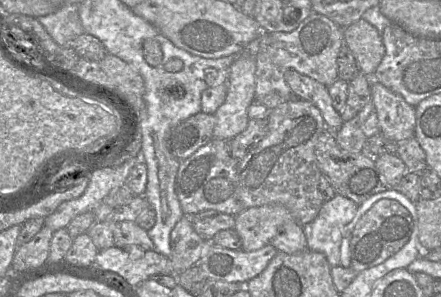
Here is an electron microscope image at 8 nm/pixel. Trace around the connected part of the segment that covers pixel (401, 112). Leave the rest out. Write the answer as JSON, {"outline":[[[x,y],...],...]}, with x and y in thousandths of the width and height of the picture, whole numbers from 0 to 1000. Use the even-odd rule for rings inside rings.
{"outline":[[[841,266],[841,340],[855,384],[862,451],[900,485],[939,461],[943,421],[941,360],[927,354],[914,327]]]}

